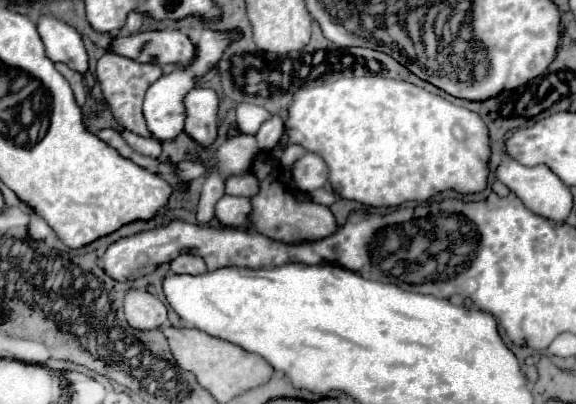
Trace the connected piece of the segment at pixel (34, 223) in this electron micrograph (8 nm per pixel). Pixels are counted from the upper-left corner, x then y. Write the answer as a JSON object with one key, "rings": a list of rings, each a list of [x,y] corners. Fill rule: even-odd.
{"rings":[[[31,214],[31,222],[29,222],[29,226],[27,226],[27,238],[35,240],[35,242],[41,242],[41,240],[45,240],[47,236],[51,236],[49,224],[47,224],[41,216]]]}

